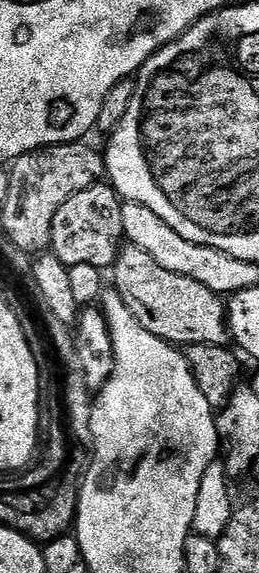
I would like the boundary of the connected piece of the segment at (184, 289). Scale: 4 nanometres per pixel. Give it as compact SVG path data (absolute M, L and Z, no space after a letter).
M133 245L121 248L118 259L112 266L114 273L113 290L120 291L128 309L156 337L165 343L175 345L216 345L225 347L231 342L231 325L228 322L228 307L223 296L217 295L208 285L200 285L200 281L192 281L192 277L184 277L184 273L172 273L172 269L164 269L164 265L156 265L155 259L144 249Z

